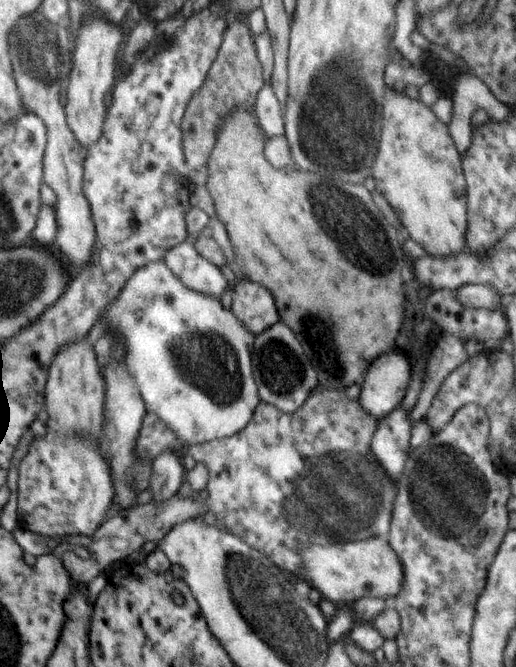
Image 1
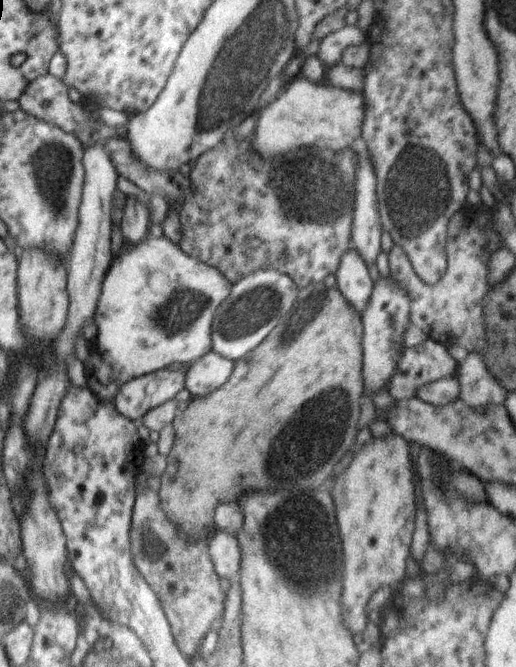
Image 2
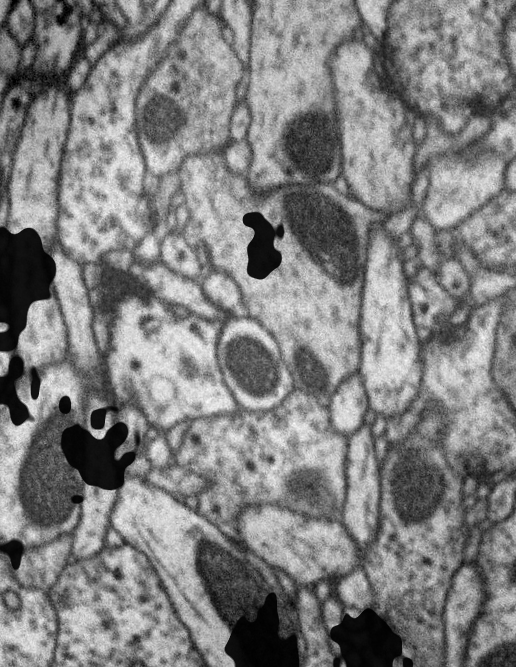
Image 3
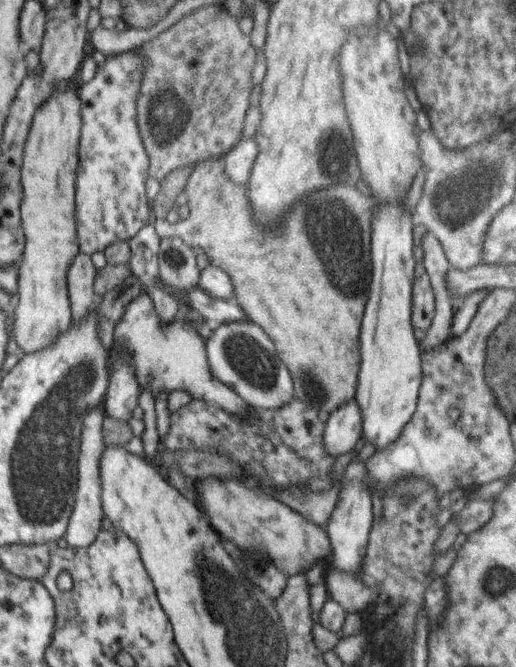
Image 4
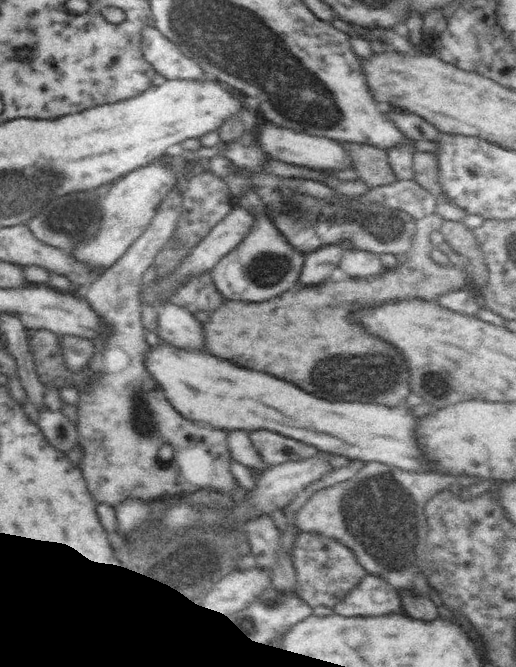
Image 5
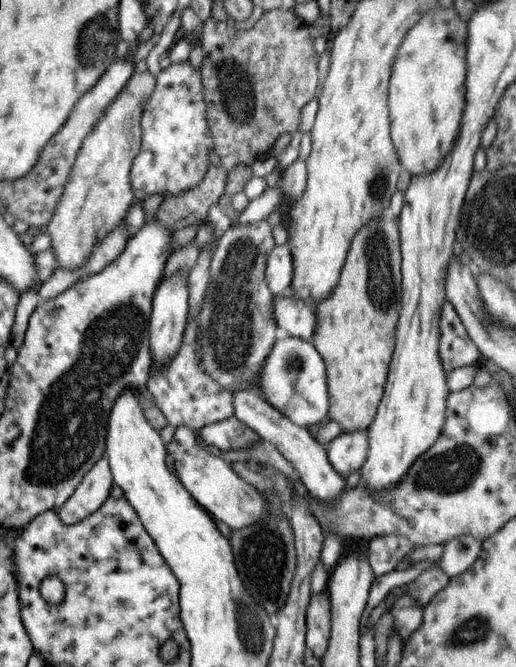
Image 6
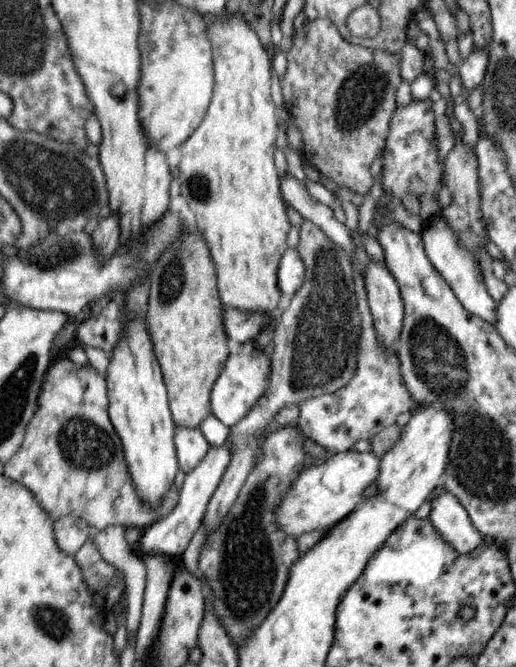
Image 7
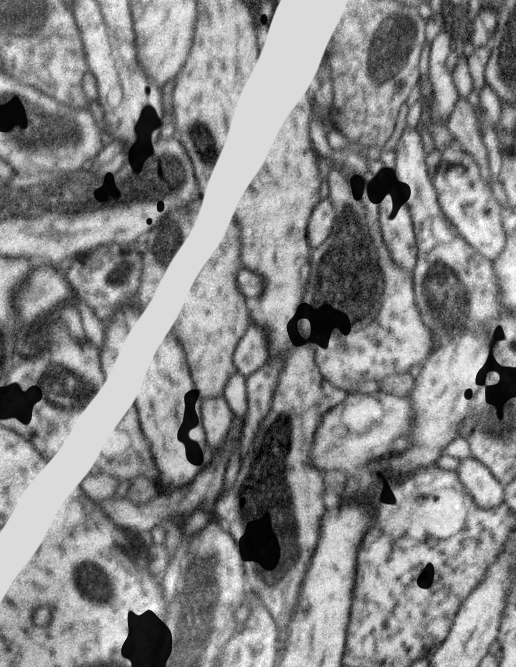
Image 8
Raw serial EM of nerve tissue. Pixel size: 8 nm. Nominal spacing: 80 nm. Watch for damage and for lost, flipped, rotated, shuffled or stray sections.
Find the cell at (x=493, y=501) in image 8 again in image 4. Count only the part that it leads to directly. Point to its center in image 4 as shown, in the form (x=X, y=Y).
(x=86, y=519)

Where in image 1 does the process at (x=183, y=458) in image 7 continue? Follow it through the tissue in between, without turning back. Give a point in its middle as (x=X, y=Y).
(x=385, y=382)

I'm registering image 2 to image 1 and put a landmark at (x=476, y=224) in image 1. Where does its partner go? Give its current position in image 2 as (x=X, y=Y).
(x=429, y=459)

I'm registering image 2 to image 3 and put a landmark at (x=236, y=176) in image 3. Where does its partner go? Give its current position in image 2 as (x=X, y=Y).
(x=219, y=490)

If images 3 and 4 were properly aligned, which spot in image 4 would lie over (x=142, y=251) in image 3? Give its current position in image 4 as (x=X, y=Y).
(x=141, y=250)

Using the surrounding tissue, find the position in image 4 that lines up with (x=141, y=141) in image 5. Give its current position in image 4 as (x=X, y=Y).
(x=164, y=512)

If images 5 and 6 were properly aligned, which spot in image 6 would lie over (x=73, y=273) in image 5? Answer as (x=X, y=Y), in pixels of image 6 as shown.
(x=311, y=558)

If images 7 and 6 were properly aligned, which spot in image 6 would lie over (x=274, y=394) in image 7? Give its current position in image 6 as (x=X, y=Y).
(x=265, y=388)

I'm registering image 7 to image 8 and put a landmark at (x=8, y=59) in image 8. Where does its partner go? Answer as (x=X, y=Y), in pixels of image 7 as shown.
(x=11, y=104)

